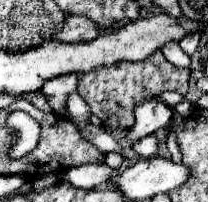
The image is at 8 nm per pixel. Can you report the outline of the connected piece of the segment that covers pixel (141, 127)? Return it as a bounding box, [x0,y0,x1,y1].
[127,97,173,143]

